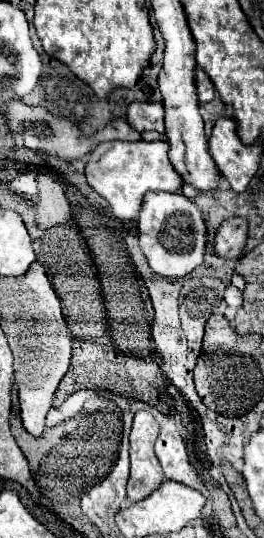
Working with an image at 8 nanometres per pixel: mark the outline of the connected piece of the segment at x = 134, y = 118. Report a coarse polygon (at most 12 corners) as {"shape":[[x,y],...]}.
{"shape":[[133,102],[127,122],[137,132],[163,134],[163,104]]}

